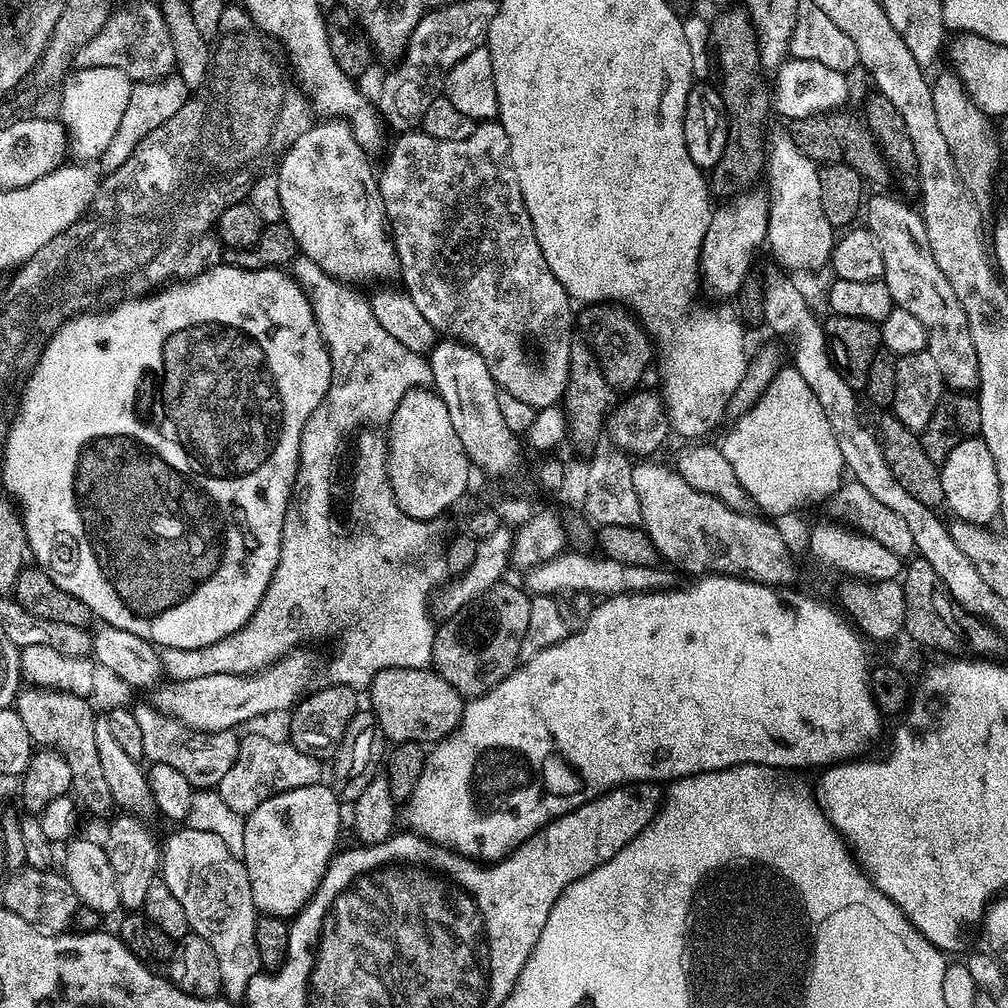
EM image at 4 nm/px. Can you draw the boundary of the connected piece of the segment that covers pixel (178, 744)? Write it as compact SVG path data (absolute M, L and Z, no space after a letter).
M151 702L135 705L132 713L134 718L138 718L142 734L150 738L151 763L174 766L174 769L186 776L196 790L212 790L219 786L222 778L226 778L226 770L230 770L230 766L234 766L238 758L241 737L235 731L199 732L186 727L180 720L158 711L156 705Z

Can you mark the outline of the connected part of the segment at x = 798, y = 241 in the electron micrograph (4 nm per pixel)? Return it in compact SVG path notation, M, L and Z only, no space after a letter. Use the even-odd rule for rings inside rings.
M769 131L766 136L766 172L772 175L772 188L770 187L770 205L768 210L768 239L767 247L776 251L776 256L785 264L788 270L823 269L832 259L832 247L838 239L832 227L830 218L826 218L826 210L822 202L822 182L820 181L820 168L796 147L795 139L784 132Z

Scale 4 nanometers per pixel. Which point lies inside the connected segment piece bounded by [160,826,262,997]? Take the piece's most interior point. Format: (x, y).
(212, 884)

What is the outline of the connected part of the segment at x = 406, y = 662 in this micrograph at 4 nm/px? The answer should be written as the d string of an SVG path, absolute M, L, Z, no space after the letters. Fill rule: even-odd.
M297 255L296 259L290 265L290 275L299 282L300 287L305 289L308 294L308 300L312 304L314 310L314 318L320 327L320 333L324 339L324 346L330 354L330 362L332 363L332 377L330 378L330 390L326 390L326 398L322 398L322 402L318 406L318 410L314 410L310 414L310 418L306 422L306 426L302 430L302 442L300 443L300 470L296 475L296 484L292 487L292 500L288 503L286 510L286 518L282 526L282 546L280 547L280 557L278 558L278 566L272 575L270 586L266 590L266 594L262 598L262 602L258 606L258 610L254 612L251 618L246 622L246 626L242 626L242 630L238 630L234 634L230 634L226 638L222 638L218 642L214 642L210 646L202 646L194 650L182 650L181 648L166 648L160 652L160 662L165 673L169 672L172 680L189 680L190 678L206 678L206 674L242 674L247 676L254 672L261 672L263 668L268 668L288 655L289 652L299 649L303 640L312 640L315 636L323 634L327 628L332 630L343 630L340 634L340 644L344 647L344 652L331 662L328 668L328 678L331 683L348 685L357 692L367 691L378 673L386 669L420 669L431 665L433 656L434 638L436 637L436 624L432 622L431 613L426 612L426 606L429 607L428 592L434 582L433 578L428 574L414 574L408 578L404 578L400 573L401 565L407 556L412 556L428 539L432 536L433 525L427 520L415 520L410 518L396 505L394 498L394 490L390 486L390 478L388 477L388 434L385 426L391 423L394 418L394 412L398 410L398 404L402 402L402 398L411 388L423 388L432 384L432 367L429 366L427 359L421 353L414 350L406 350L406 346L402 346L402 342L398 342L398 338L393 338L391 334L386 334L386 330L382 330L382 326L378 322L378 318L374 318L372 313L372 305L369 299L359 296L355 292L351 283L343 280L336 280L330 274L326 274L314 262L310 262L310 258L304 255ZM391 581L397 582L392 587L390 596L371 596L376 593L378 588Z

